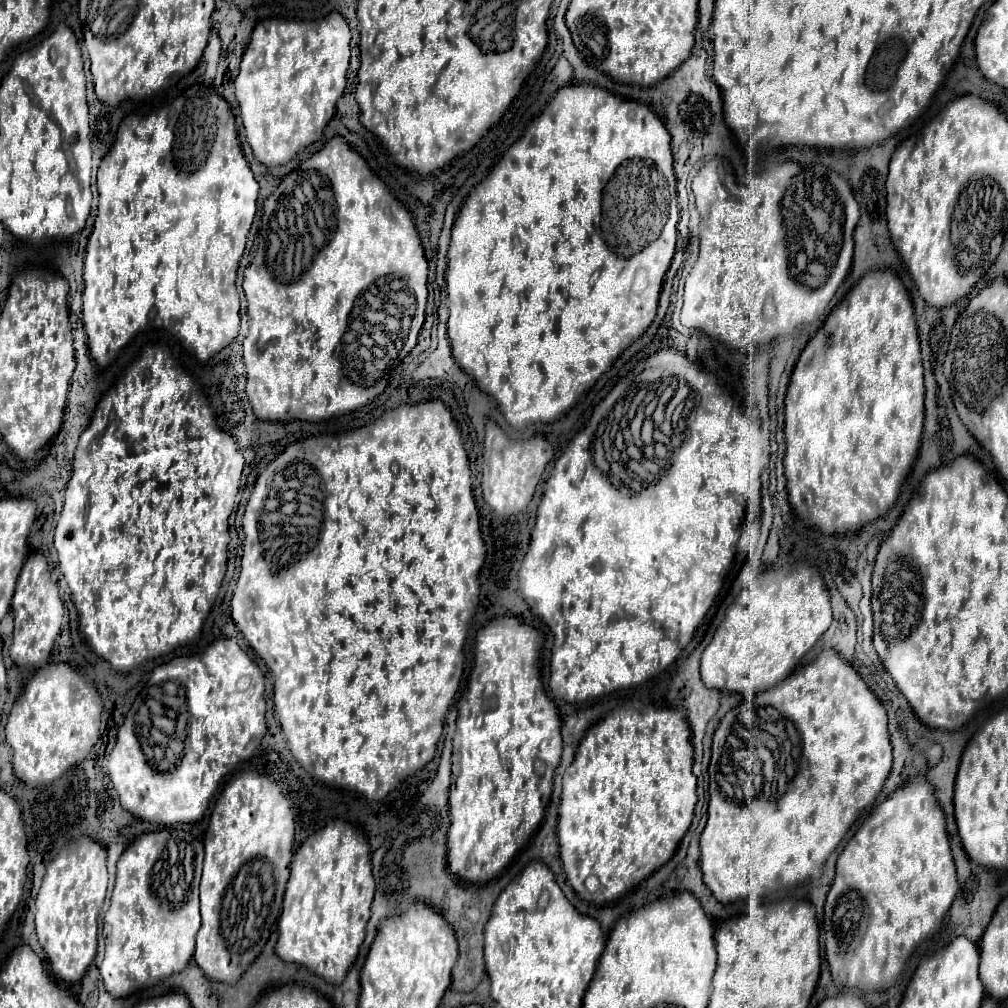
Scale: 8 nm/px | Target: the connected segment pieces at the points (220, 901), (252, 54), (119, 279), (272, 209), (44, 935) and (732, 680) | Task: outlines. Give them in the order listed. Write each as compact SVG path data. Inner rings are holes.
M241 772L227 782L215 802L209 828L205 834L205 864L201 876L201 916L203 924L197 934L195 962L209 980L235 984L267 944L283 904L285 884L289 880L289 862L293 858L295 822L291 808L279 786L257 772Z
M339 12L329 14L317 22L303 20L263 20L253 30L251 42L243 54L241 70L235 80L235 96L241 106L241 118L247 134L247 142L255 158L267 166L285 166L307 146L323 136L327 122L335 114L335 104L343 96L347 86L349 68L349 40L351 32Z
M197 84L197 86L191 86L187 92L183 92L179 98L175 98L171 104L163 106L159 112L153 112L145 118L131 114L121 124L113 148L109 150L109 154L103 158L99 166L97 188L99 188L99 208L97 208L95 228L89 236L87 254L85 254L85 270L83 270L83 278L85 278L83 324L85 324L85 334L89 338L87 342L89 356L99 368L105 368L117 358L121 348L135 334L139 334L141 330L147 330L149 326L155 326L173 334L189 352L193 352L199 358L199 362L207 364L239 334L239 292L235 288L235 278L237 278L241 254L245 250L247 232L257 212L257 194L259 194L259 184L253 178L253 172L241 152L235 120L229 114L229 104L211 86Z
M331 138L323 150L307 158L299 170L291 172L283 178L279 188L267 198L265 212L257 236L257 250L253 254L251 264L245 268L243 290L249 302L249 336L243 340L243 360L247 368L247 386L245 392L249 396L249 404L259 420L269 422L321 422L331 416L341 416L347 412L355 412L369 402L373 402L389 384L393 370L399 362L415 348L419 330L425 320L425 302L427 302L427 260L425 252L415 228L411 214L405 206L389 192L389 188L369 170L365 160L345 144L343 138Z
M83 836L75 844L65 846L47 866L43 884L35 904L37 940L47 954L51 974L57 982L77 982L87 972L97 954L97 920L103 911L107 892L107 852L105 848Z
M795 564L793 570L765 570L755 584L745 586L729 606L723 624L701 658L701 678L707 688L759 694L783 682L827 632L831 604L825 582L811 564Z

